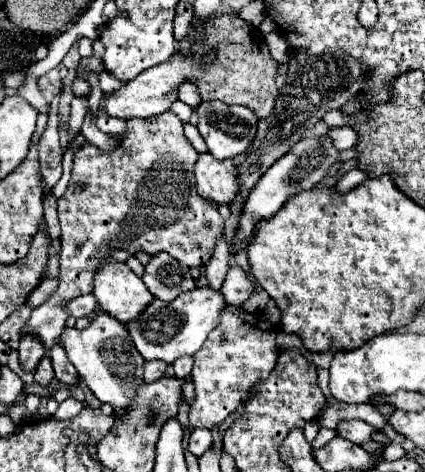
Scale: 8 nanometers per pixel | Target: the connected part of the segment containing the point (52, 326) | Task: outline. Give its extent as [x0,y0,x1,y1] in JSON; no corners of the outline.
[20,110,224,350]

